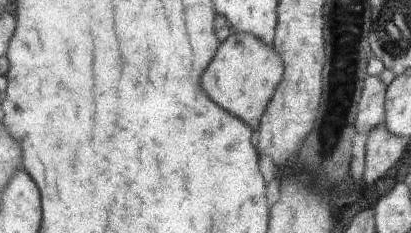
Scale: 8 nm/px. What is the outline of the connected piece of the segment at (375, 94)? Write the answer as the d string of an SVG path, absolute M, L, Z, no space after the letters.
M379 76L364 79L362 94L356 113L356 133L372 130L384 121L386 85Z

